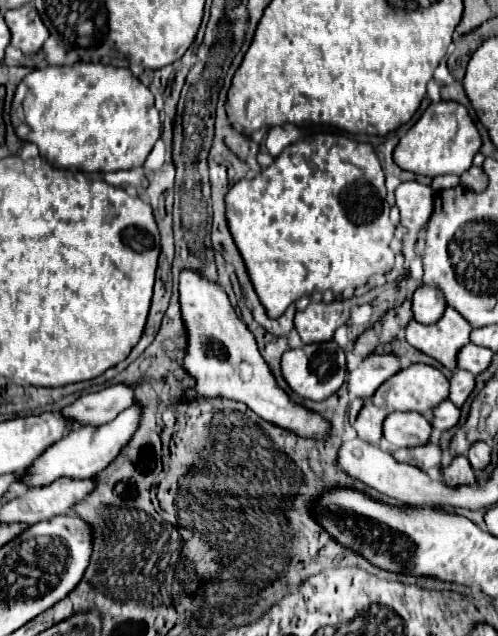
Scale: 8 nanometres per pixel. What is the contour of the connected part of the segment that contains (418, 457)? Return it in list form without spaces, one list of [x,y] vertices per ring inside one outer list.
[[[432,439],[428,445],[422,445],[422,447],[414,447],[414,449],[396,449],[392,451],[392,457],[398,461],[398,463],[408,463],[408,465],[414,465],[418,467],[420,471],[428,473],[432,469],[438,469],[440,463],[442,463],[442,451],[440,451],[440,445]]]

